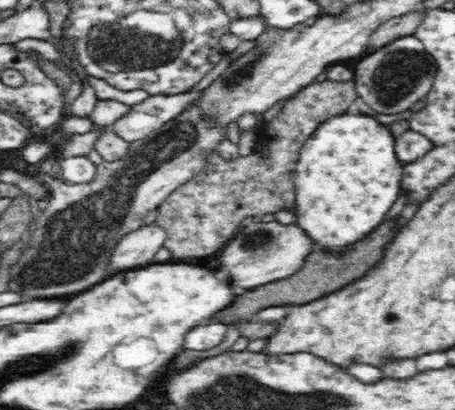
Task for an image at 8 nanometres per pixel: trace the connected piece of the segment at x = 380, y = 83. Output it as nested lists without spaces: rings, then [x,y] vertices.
[[[415,35],[402,36],[356,60],[356,84],[358,94],[368,108],[379,114],[394,115],[408,111],[422,100],[432,86],[438,73],[435,60],[428,57],[423,43]]]

